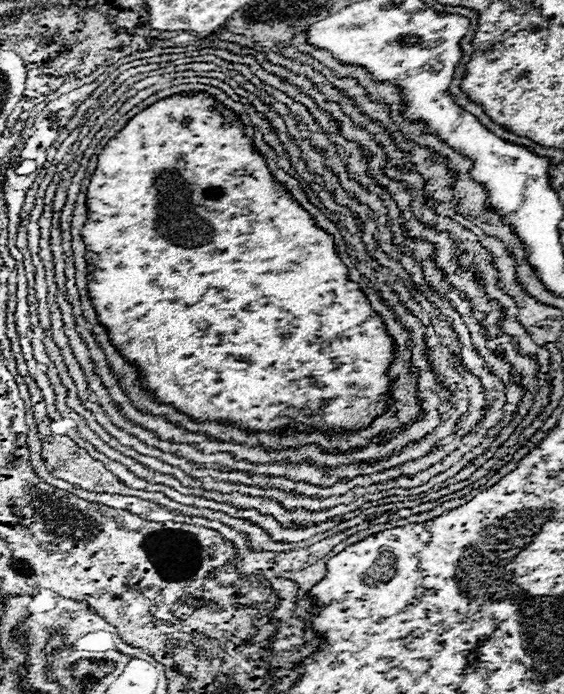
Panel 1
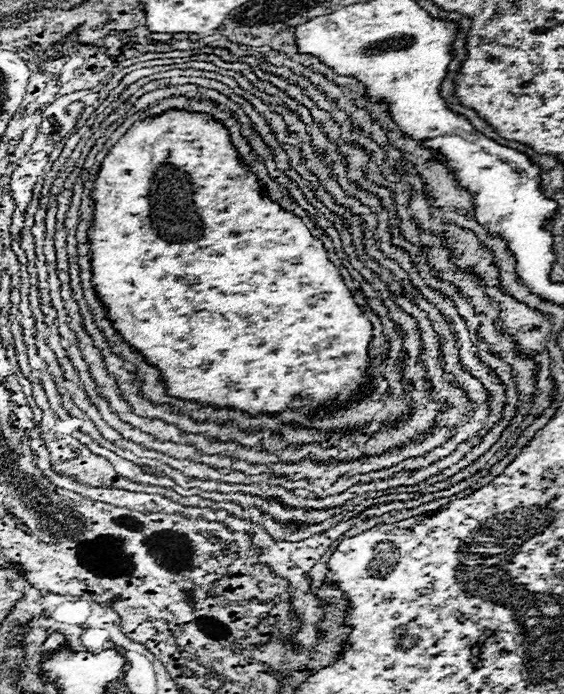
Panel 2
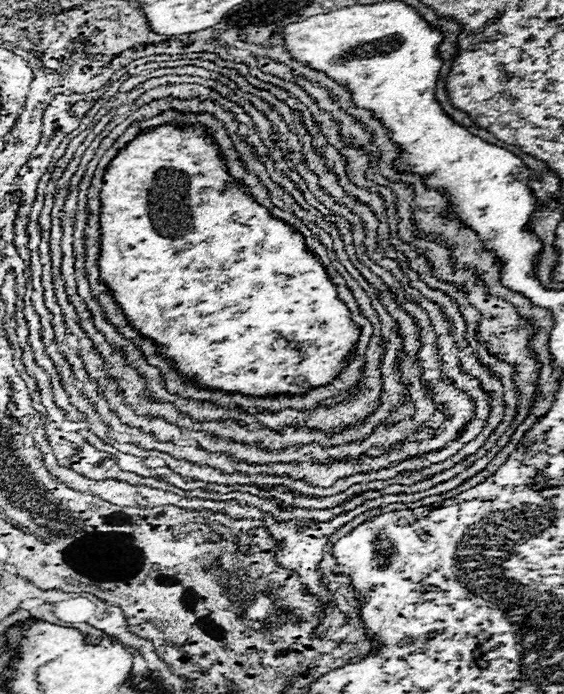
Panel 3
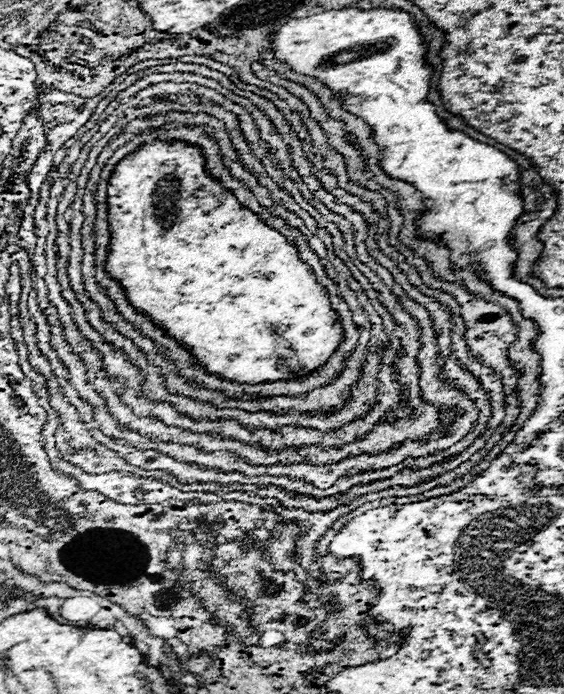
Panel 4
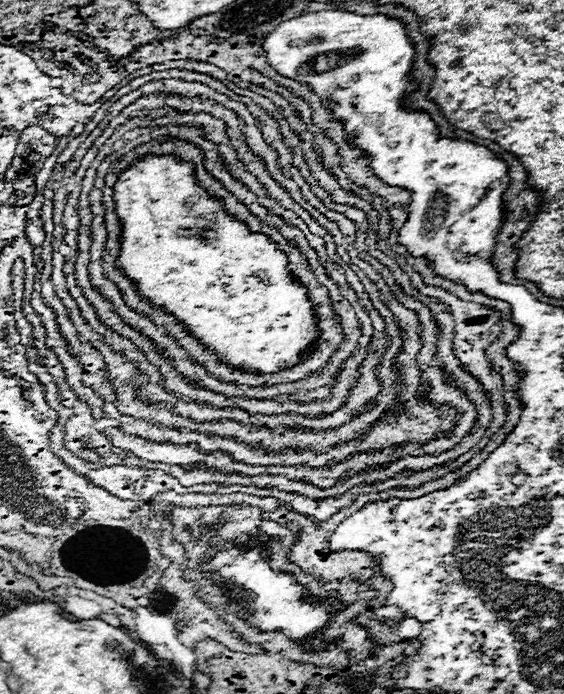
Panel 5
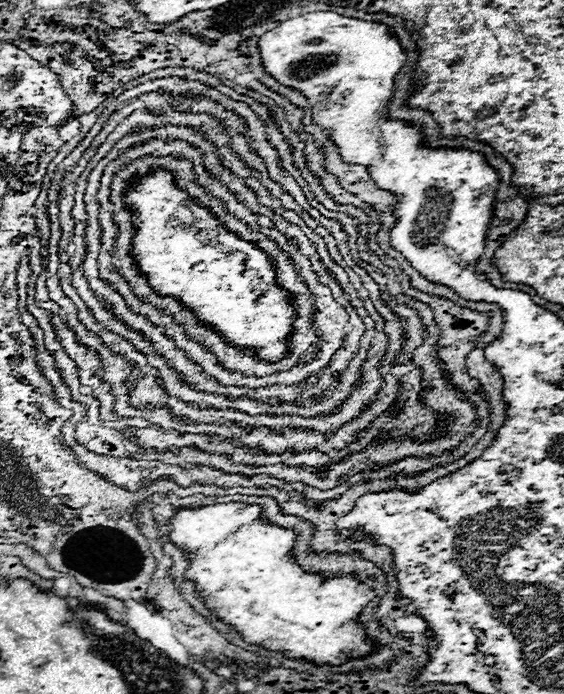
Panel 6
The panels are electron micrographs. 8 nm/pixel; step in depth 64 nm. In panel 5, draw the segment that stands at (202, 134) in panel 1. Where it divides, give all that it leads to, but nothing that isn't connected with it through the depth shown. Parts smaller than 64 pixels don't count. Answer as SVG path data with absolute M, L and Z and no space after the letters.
M148 156L142 158L138 164L126 168L116 186L114 186L114 198L116 198L116 214L118 218L124 222L124 230L122 230L122 248L120 248L120 258L118 258L118 266L138 284L138 290L142 292L144 298L152 300L158 306L164 306L168 312L176 314L180 322L184 322L190 332L194 336L198 336L206 346L214 348L218 352L218 356L222 360L228 360L230 364L242 366L248 372L276 372L280 368L292 366L298 360L300 350L304 350L312 340L316 340L316 328L314 328L314 312L310 308L310 302L306 300L306 290L292 282L288 268L286 268L286 256L282 252L276 250L276 246L262 234L252 234L242 222L230 218L220 202L216 198L210 198L194 180L194 166L190 162L176 162L172 156L164 156L164 158L156 158L156 156Z

